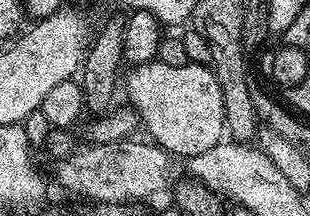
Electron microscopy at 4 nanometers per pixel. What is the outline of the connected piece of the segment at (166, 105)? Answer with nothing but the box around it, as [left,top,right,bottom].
[124,59,226,159]

